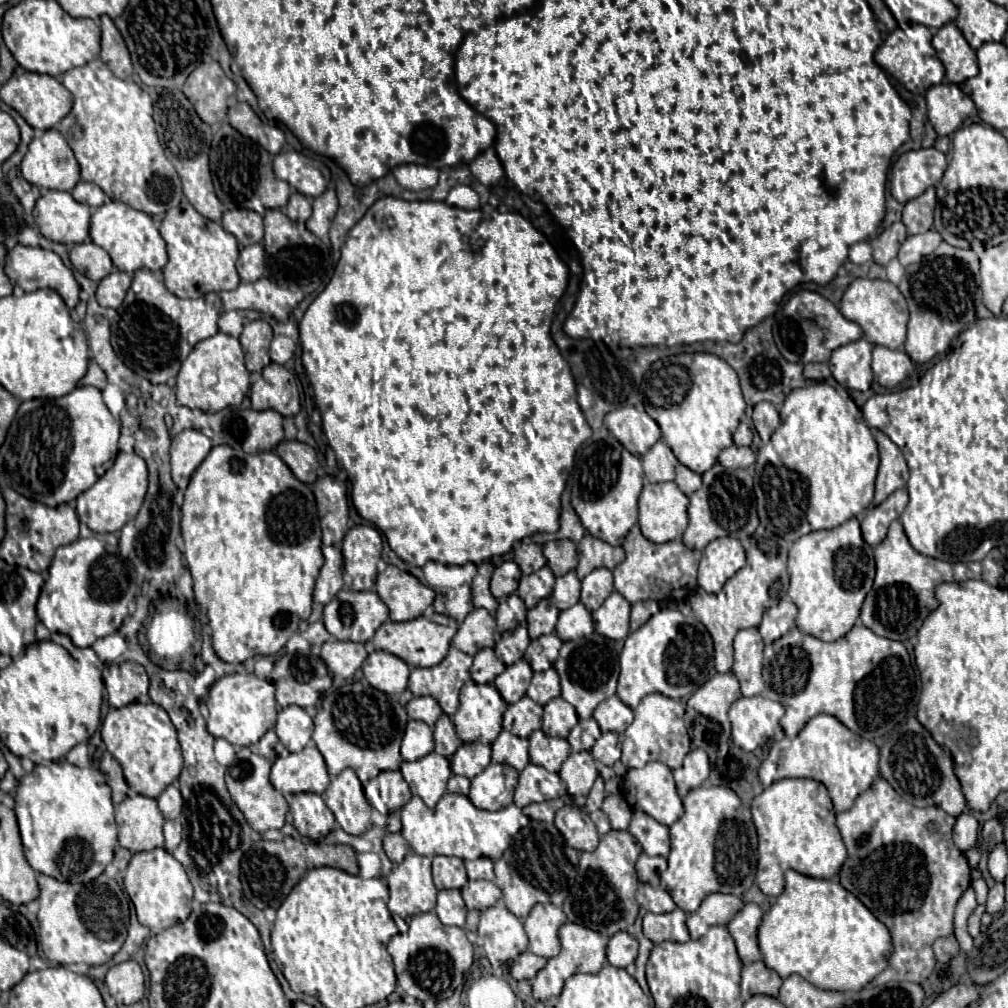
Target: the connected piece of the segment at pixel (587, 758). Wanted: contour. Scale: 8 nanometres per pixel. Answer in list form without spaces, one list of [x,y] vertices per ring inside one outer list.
[[[571,752],[569,758],[563,762],[559,776],[567,784],[567,792],[573,798],[587,796],[595,778],[599,776],[597,762],[591,752]]]

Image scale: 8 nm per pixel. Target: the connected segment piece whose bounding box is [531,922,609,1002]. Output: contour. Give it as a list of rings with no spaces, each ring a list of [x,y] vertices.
[[[567,922],[559,928],[559,938],[561,938],[561,952],[553,958],[547,960],[547,966],[543,970],[537,972],[537,976],[533,978],[533,998],[535,1000],[541,1000],[541,1002],[547,1002],[555,996],[561,994],[563,990],[563,984],[569,976],[573,974],[579,974],[579,972],[587,972],[587,974],[595,974],[603,968],[603,964],[607,962],[605,958],[605,950],[607,950],[607,936],[599,934],[599,932],[593,932],[589,928],[583,928],[579,924],[573,924],[573,922]]]

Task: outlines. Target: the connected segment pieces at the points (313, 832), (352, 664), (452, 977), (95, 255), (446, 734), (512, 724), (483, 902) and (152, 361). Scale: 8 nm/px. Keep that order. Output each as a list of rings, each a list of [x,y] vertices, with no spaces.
[[[311,792],[295,794],[289,803],[288,815],[293,817],[297,832],[311,840],[325,838],[335,826],[335,816],[331,816],[323,798]]]
[[[327,640],[321,648],[321,658],[325,660],[327,668],[341,678],[351,678],[355,670],[367,658],[367,650],[363,644],[355,642],[341,642],[341,640]]]
[[[435,912],[417,914],[409,922],[405,934],[397,934],[387,944],[387,950],[395,964],[397,984],[415,1000],[445,1000],[457,986],[463,984],[463,974],[473,964],[473,944],[467,940],[465,930],[457,926],[445,926]]]
[[[91,240],[83,244],[75,244],[69,252],[69,258],[71,258],[71,264],[93,282],[103,280],[113,270],[113,262],[109,254],[101,246],[93,244]]]
[[[443,714],[437,720],[437,724],[433,728],[433,736],[435,736],[435,752],[439,752],[445,758],[451,758],[461,744],[459,736],[455,734],[455,726],[447,714]]]
[[[523,696],[519,702],[511,704],[505,714],[503,714],[503,730],[521,736],[521,738],[529,738],[529,734],[533,730],[541,728],[541,716],[543,716],[543,708],[539,704],[535,704],[531,698]]]
[[[469,880],[469,890],[475,898],[477,910],[491,908],[497,904],[497,900],[501,900],[501,890],[489,880]]]
[[[137,270],[125,302],[117,310],[119,334],[113,336],[115,354],[151,384],[165,384],[177,376],[183,360],[197,342],[217,334],[220,300],[219,294],[214,292],[197,299],[177,298],[165,288],[159,270]]]

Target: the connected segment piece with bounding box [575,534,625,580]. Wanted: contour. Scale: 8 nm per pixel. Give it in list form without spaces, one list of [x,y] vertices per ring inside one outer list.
[[[585,534],[583,540],[577,544],[577,554],[579,554],[579,566],[575,572],[581,580],[595,568],[613,570],[617,564],[625,560],[625,552],[621,546],[615,548],[591,534]]]

